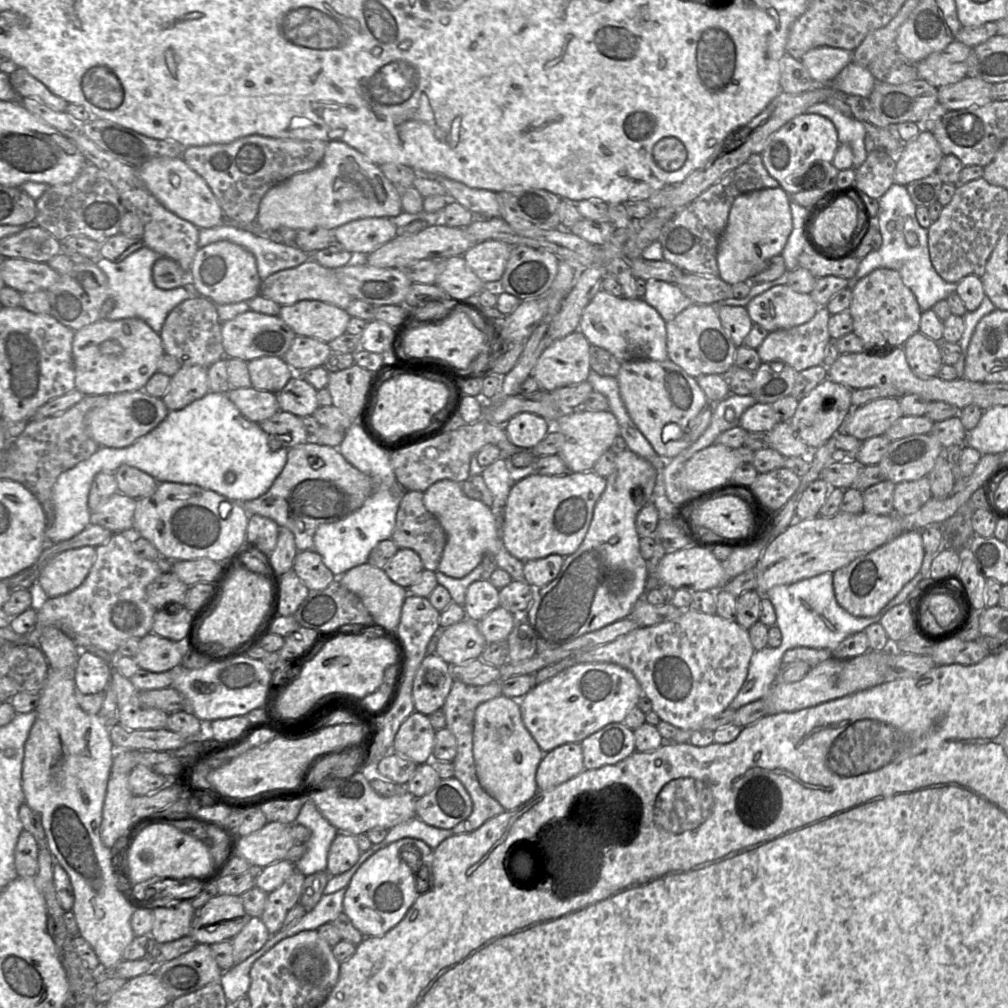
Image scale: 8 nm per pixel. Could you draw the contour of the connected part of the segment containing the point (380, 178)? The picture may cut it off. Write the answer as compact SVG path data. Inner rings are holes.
M328 142L322 161L312 170L300 172L272 187L262 198L256 224L265 231L280 228L303 230L323 227L335 230L348 222L370 217L396 217L403 212L400 197L379 166L344 142Z

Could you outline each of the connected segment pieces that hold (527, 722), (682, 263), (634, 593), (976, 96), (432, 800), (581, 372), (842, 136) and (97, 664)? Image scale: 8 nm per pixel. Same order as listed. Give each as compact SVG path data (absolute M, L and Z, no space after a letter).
M578 663L554 677L536 684L519 701L523 723L540 749L550 752L566 743L580 743L583 739L614 723L623 722L628 712L637 706L642 689L635 676L626 668L613 663Z
M752 154L745 163L721 177L666 223L658 239L663 250L663 259L684 272L719 276L717 248L734 199L753 190L778 187L779 182L769 175L761 155Z
M628 448L616 455L615 468L606 478L606 488L594 507L592 521L583 542L573 554L564 558L562 568L553 581L535 589L533 600L524 614L535 633L537 653L556 649L586 633L627 618L637 600L645 595L648 564L640 554L636 517L650 502L655 481L656 471L646 459Z
M965 77L955 84L938 88L938 104L947 111L985 106L992 101L992 85L979 78Z
M456 778L441 779L428 794L417 799L416 816L426 824L452 829L471 814L473 803Z
M579 331L552 341L542 352L532 371L540 389L555 389L585 382L591 371L591 344Z
M826 102L811 105L805 113L819 114L830 119L836 127L839 143L847 143L852 149L852 167L857 169L863 164L868 156L864 145L867 131L860 121L844 115Z
M81 651L74 669L74 682L79 694L103 692L110 678L111 664L90 652Z

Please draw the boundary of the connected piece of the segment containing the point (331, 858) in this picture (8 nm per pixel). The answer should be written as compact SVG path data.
M338 832L330 846L326 871L330 876L347 872L357 862L361 853L354 835Z

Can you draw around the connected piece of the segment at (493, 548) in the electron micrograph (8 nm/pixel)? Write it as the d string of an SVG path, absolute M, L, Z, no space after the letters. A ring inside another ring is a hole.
M448 479L432 484L423 494L425 508L439 520L447 535L437 571L461 579L481 563L485 554L492 554L497 568L508 572L513 580L525 581L524 562L512 556L505 548L497 526L496 512L481 501L469 499L463 493L460 483Z

